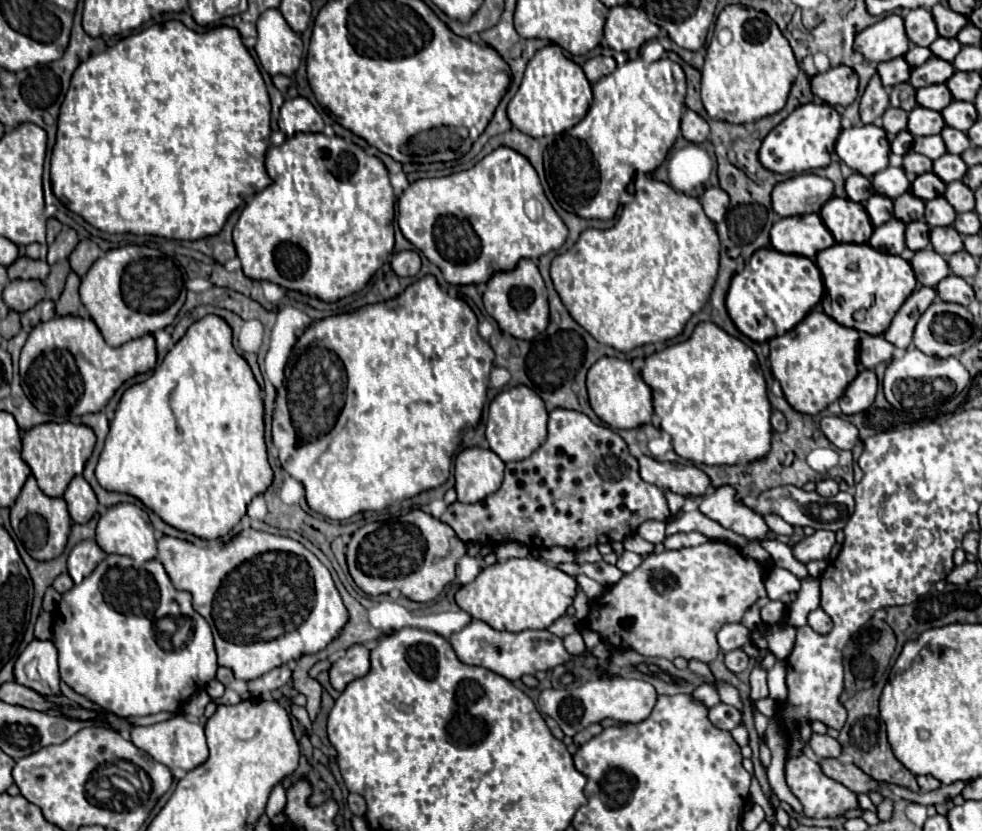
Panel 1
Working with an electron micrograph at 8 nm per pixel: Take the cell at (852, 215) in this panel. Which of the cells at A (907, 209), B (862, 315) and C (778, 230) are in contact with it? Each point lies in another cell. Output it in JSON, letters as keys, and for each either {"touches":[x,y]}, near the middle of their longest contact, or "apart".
{"A":"apart","B":{"touches":[852,242]},"C":{"touches":[827,227]}}

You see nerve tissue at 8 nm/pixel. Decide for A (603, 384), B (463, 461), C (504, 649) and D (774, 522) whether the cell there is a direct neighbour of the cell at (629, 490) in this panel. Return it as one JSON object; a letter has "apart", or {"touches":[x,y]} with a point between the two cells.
{"A":{"touches":[610,427]},"B":{"touches":[489,493]},"C":"apart","D":"apart"}

